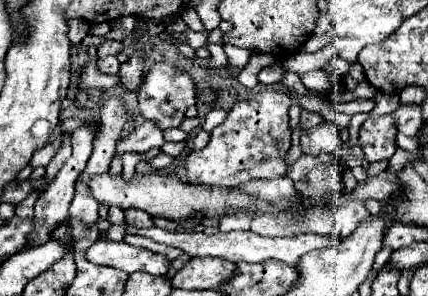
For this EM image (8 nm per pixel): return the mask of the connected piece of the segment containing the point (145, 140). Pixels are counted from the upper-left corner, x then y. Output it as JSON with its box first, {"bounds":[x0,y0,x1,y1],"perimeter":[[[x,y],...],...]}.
{"bounds":[117,121,165,153],"perimeter":[[[145,121],[139,125],[133,133],[129,133],[121,143],[117,143],[117,153],[143,153],[143,149],[161,147],[165,143],[163,131],[157,127],[157,123]]]}

